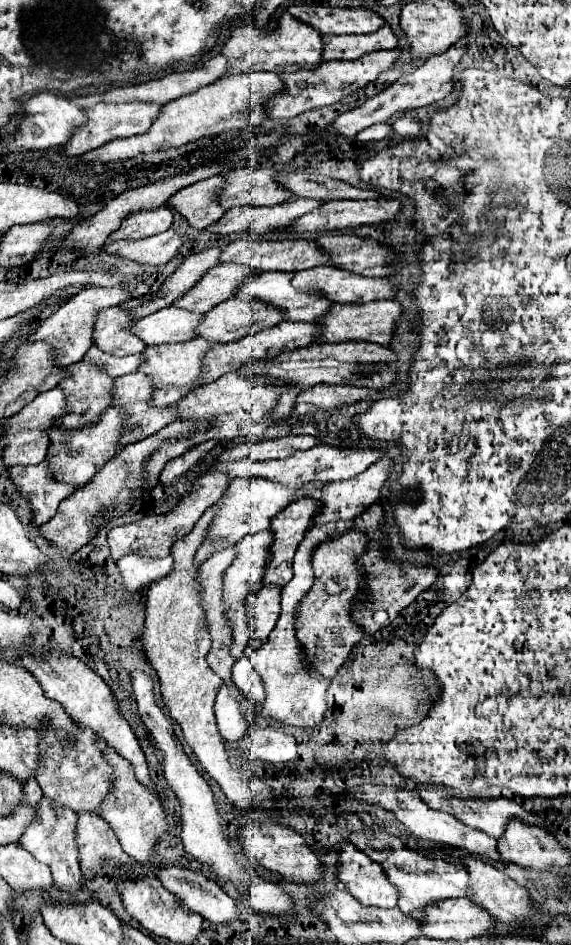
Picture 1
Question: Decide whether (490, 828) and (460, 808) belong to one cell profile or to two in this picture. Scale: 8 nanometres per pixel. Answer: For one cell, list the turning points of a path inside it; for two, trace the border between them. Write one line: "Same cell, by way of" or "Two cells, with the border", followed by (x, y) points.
Same cell, by way of (471, 818)

